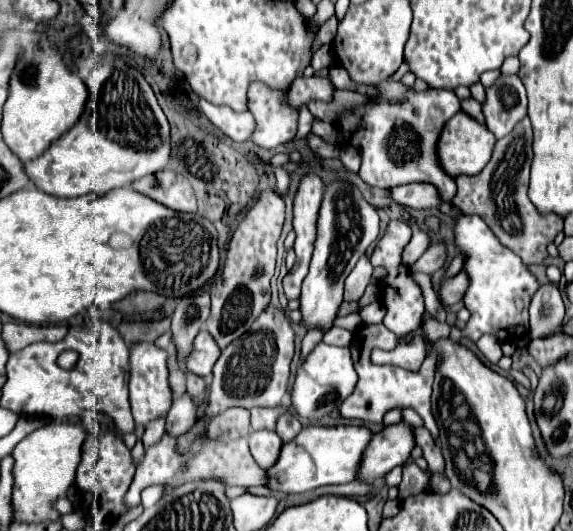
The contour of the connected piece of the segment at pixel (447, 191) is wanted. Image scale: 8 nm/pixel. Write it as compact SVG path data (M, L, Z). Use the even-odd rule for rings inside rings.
M385 80L377 86L381 90L381 102L355 108L353 112L347 112L339 118L341 124L341 136L343 142L349 140L359 152L361 152L361 168L363 174L359 174L367 184L377 188L393 188L401 184L411 182L429 182L435 184L439 198L443 202L451 202L457 186L451 176L443 172L437 160L437 138L445 122L455 116L461 110L461 100L451 90L425 90L425 92L411 92L401 82ZM409 92L409 98L399 104L383 102L383 98L397 98Z

